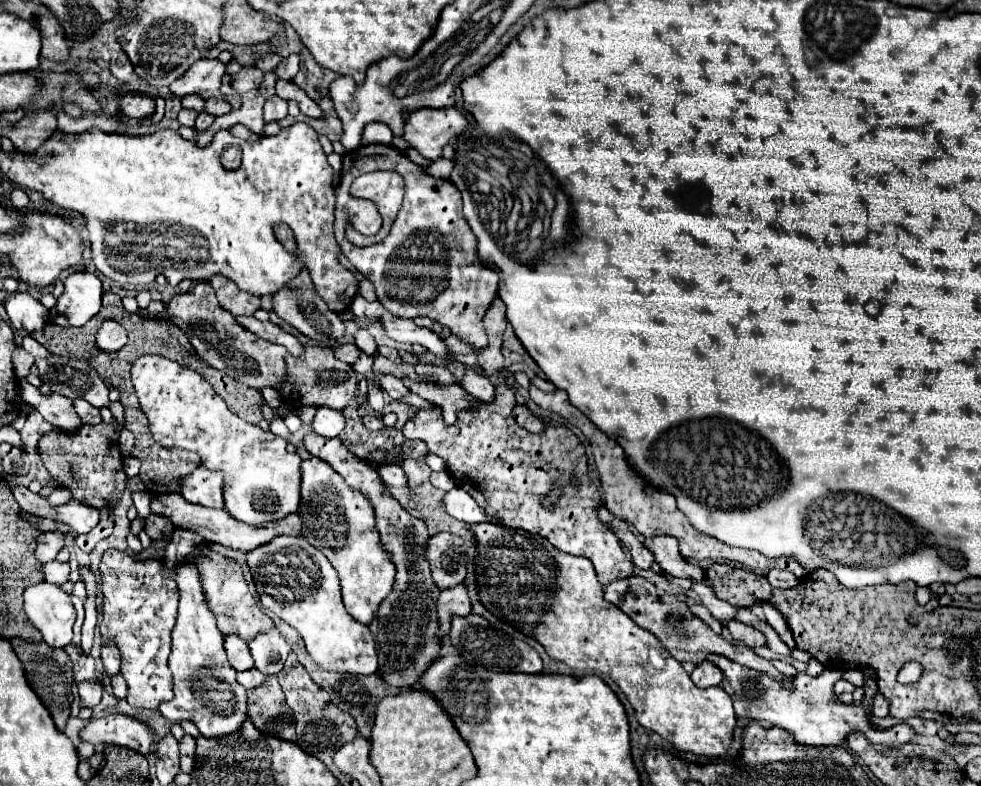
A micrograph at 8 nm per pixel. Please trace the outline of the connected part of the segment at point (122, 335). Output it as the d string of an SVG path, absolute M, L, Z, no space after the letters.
M108 320L98 328L96 348L100 352L118 352L124 346L126 346L126 330L118 322Z

